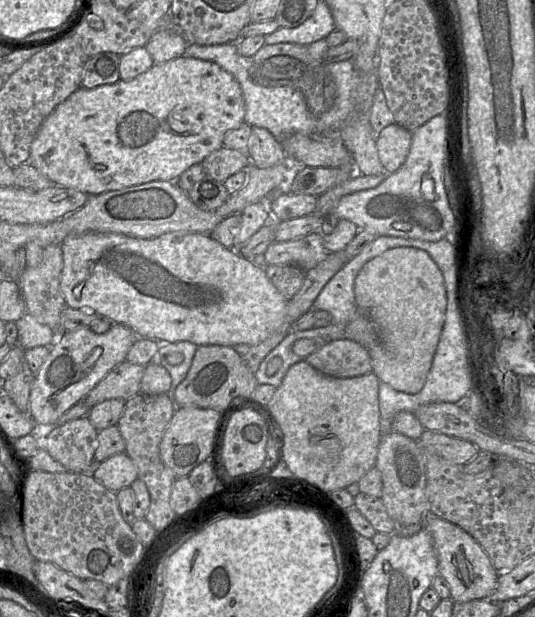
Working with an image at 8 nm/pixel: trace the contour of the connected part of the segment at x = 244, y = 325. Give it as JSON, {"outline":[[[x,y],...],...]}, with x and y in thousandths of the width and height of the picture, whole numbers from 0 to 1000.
{"outline":[[[168,376],[146,382],[129,382],[112,395],[118,413],[118,434],[112,447],[112,470],[123,494],[136,501],[178,506],[202,514],[217,525],[241,530],[262,548],[292,553],[353,553],[368,561],[411,559],[437,562],[447,558],[480,559],[499,549],[527,524],[538,486],[516,468],[499,449],[495,436],[471,428],[437,404],[426,404],[393,381],[366,376],[318,376],[290,386],[252,386],[221,378]]]}

